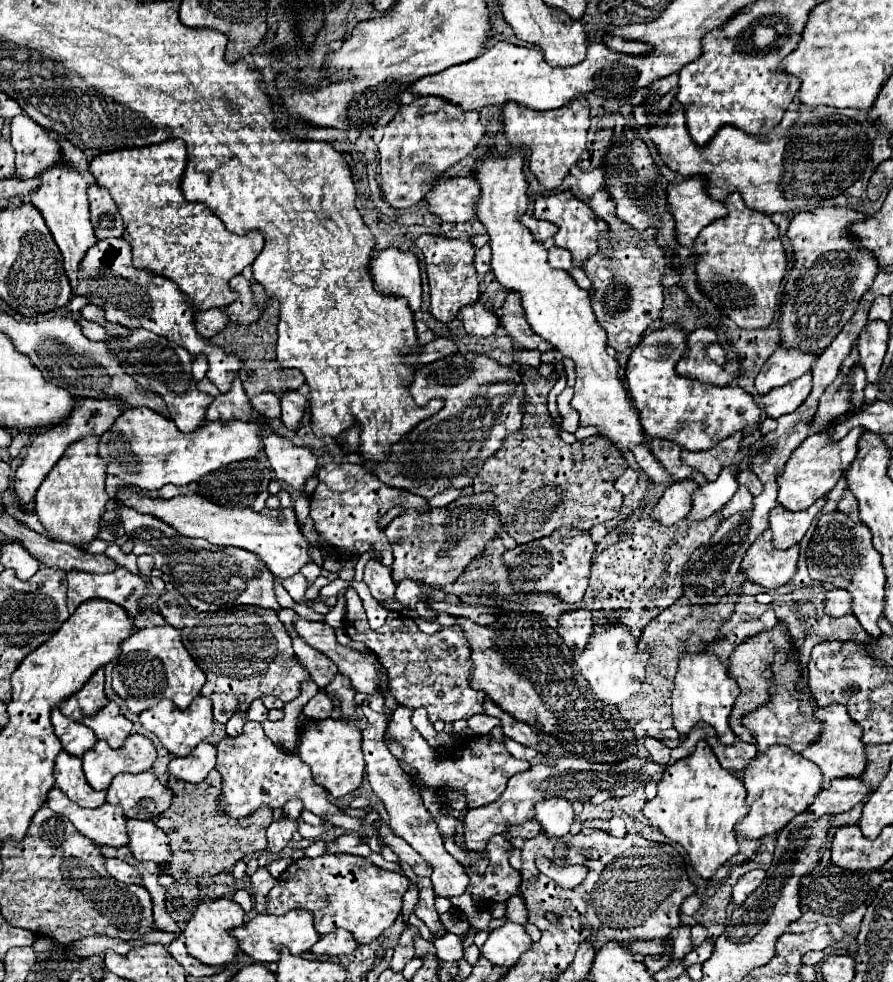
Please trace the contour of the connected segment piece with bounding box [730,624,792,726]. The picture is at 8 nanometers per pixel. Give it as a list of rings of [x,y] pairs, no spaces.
[[[784,624],[774,626],[774,630],[770,630],[770,632],[760,632],[756,636],[752,636],[750,640],[742,642],[740,646],[736,646],[736,650],[734,650],[732,658],[730,658],[730,674],[738,682],[740,694],[738,694],[738,698],[734,702],[734,708],[732,708],[732,714],[730,714],[730,726],[740,722],[740,718],[744,714],[748,714],[750,710],[760,708],[768,700],[768,684],[774,682],[772,672],[770,672],[774,652],[776,650],[788,652],[790,648],[792,648],[792,638],[788,636],[788,630],[786,630]]]

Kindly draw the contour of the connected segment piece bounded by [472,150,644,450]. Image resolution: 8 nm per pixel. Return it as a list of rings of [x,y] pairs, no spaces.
[[[488,150],[474,164],[474,176],[480,184],[480,198],[476,202],[476,216],[484,224],[490,236],[492,248],[492,270],[496,280],[508,290],[518,290],[522,306],[526,310],[528,324],[532,330],[556,346],[558,352],[570,356],[576,364],[576,386],[570,406],[580,414],[582,426],[596,426],[600,436],[612,440],[612,446],[630,450],[642,444],[642,426],[634,402],[624,390],[618,378],[618,362],[606,344],[606,334],[596,322],[590,308],[590,296],[576,284],[570,274],[556,270],[548,264],[548,252],[544,244],[536,242],[526,226],[520,224],[520,214],[528,206],[528,182],[524,178],[524,150],[508,156],[498,156]]]

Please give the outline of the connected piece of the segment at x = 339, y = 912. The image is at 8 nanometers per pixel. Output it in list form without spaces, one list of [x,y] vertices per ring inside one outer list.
[[[352,854],[302,858],[292,862],[286,872],[282,872],[276,886],[270,890],[268,912],[286,914],[294,908],[302,908],[314,914],[314,928],[318,934],[328,934],[336,928],[344,928],[354,936],[358,944],[370,944],[394,924],[402,910],[402,896],[408,886],[410,882],[404,874],[382,870],[368,858]]]

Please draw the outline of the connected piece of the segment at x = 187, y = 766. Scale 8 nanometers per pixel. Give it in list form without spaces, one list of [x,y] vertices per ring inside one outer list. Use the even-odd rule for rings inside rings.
[[[200,742],[190,756],[184,758],[174,758],[170,762],[170,772],[172,776],[184,780],[184,782],[202,782],[210,770],[216,766],[216,748],[208,742]]]

